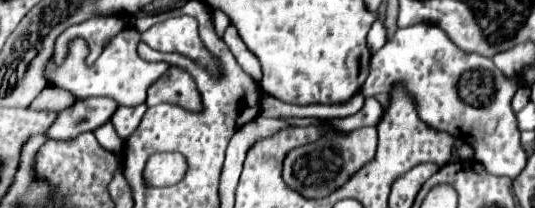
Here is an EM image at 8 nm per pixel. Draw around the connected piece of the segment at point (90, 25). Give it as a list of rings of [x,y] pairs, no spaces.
[[[100,16],[84,21],[81,24],[76,24],[76,26],[70,26],[68,30],[64,30],[58,36],[53,58],[56,58],[56,62],[63,62],[68,53],[69,43],[74,38],[84,38],[86,44],[88,44],[88,50],[90,50],[86,63],[92,66],[96,58],[100,56],[104,44],[110,38],[114,38],[122,30],[122,26],[125,26],[125,18],[122,16]]]

